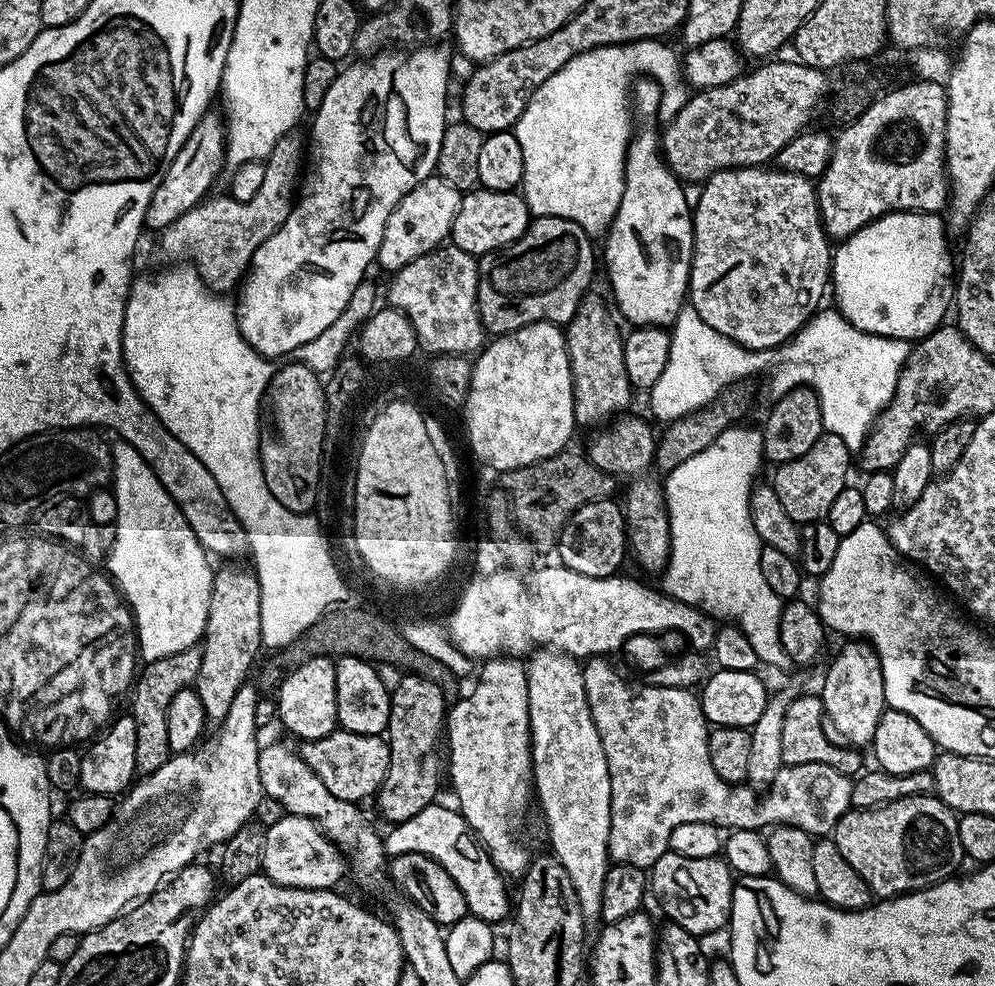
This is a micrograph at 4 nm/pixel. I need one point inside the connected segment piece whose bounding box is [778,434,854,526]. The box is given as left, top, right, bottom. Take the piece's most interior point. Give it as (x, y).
(822, 473)

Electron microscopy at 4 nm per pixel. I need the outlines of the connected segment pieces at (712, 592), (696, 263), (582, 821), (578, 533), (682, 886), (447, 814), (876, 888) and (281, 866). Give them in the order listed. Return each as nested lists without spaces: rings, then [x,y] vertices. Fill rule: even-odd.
[[[731,426],[701,453],[686,459],[663,477],[664,503],[667,504],[672,518],[672,553],[669,554],[668,565],[662,573],[662,588],[676,600],[695,604],[701,612],[707,612],[716,618],[725,616],[728,619],[725,621],[735,622],[746,634],[746,638],[750,638],[750,646],[757,661],[761,665],[773,664],[780,668],[789,663],[780,637],[782,601],[774,594],[774,590],[770,590],[770,586],[766,586],[766,578],[762,578],[762,545],[750,514],[750,498],[757,479],[756,471],[764,463],[763,431],[759,427]],[[688,488],[704,488],[704,496],[688,496]]]
[[[753,166],[751,168],[723,168],[722,171],[716,172],[709,180],[703,181],[700,197],[694,200],[694,211],[692,213],[692,269],[690,270],[690,278],[688,279],[688,291],[690,293],[690,307],[698,310],[698,318],[702,318],[702,322],[706,322],[706,326],[714,326],[714,330],[718,330],[718,334],[722,334],[726,338],[730,338],[734,343],[740,344],[743,348],[751,348],[753,350],[775,350],[781,344],[792,339],[813,316],[816,315],[821,307],[820,299],[823,298],[824,292],[830,288],[830,273],[832,270],[833,249],[828,249],[830,245],[830,237],[824,230],[824,225],[820,223],[820,204],[816,201],[816,184],[807,176],[800,176],[797,172],[782,172],[772,166]]]
[[[536,650],[527,661],[528,670],[528,730],[532,734],[532,782],[534,796],[540,799],[544,820],[548,823],[548,840],[552,843],[551,855],[560,859],[574,882],[578,894],[580,913],[585,921],[595,921],[602,906],[602,882],[610,867],[608,839],[610,838],[610,814],[612,813],[612,787],[606,754],[602,750],[602,738],[596,729],[592,711],[586,698],[584,670],[575,656],[555,650]]]
[[[612,498],[595,500],[582,506],[569,518],[560,531],[559,563],[563,567],[587,576],[614,576],[621,571],[620,563],[626,556],[626,529],[624,509]]]
[[[666,851],[658,862],[650,869],[650,892],[656,895],[660,908],[665,912],[671,923],[682,926],[690,935],[704,938],[707,932],[716,932],[720,927],[729,923],[732,915],[732,889],[734,887],[734,873],[728,867],[728,861],[720,856],[710,858],[686,858],[674,851]]]
[[[433,802],[414,814],[414,818],[391,825],[387,830],[388,836],[386,832],[383,842],[384,851],[389,857],[415,852],[429,856],[445,868],[465,895],[466,906],[471,915],[489,922],[509,919],[510,900],[508,904],[508,888],[504,885],[506,877],[496,869],[490,854],[476,839],[476,833],[455,807],[443,808],[440,802]]]
[[[911,796],[883,804],[881,808],[850,810],[836,823],[834,839],[842,858],[858,870],[858,874],[872,891],[873,897],[891,898],[905,896],[908,892],[918,892],[921,888],[931,888],[942,880],[947,880],[965,859],[962,846],[958,842],[958,816],[945,806],[939,796]]]
[[[285,815],[278,822],[267,825],[266,846],[262,854],[263,875],[270,877],[275,884],[287,888],[326,888],[337,887],[336,883],[346,876],[346,857],[333,841],[325,836],[316,821],[305,816]]]

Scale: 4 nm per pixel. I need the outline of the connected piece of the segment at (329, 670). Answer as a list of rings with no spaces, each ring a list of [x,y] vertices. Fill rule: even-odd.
[[[315,656],[291,669],[279,681],[278,720],[294,735],[297,741],[326,738],[337,731],[336,722],[336,660],[330,656]]]

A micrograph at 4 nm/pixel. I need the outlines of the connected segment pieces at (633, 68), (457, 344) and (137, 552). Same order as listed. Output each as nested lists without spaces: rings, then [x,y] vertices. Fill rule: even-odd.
[[[659,39],[635,40],[629,44],[611,44],[586,50],[558,74],[550,74],[528,100],[526,110],[516,119],[514,131],[518,146],[522,146],[524,183],[522,195],[533,217],[553,216],[578,222],[582,230],[593,238],[603,237],[616,217],[624,193],[624,163],[628,157],[628,143],[634,135],[634,109],[630,103],[630,85],[641,74],[657,81],[672,80],[678,68],[672,65],[672,52]]]
[[[441,246],[414,258],[414,262],[395,272],[387,303],[410,318],[416,331],[416,343],[428,354],[476,354],[486,344],[486,329],[476,305],[479,277],[477,257],[455,246]]]
[[[139,458],[132,459],[117,459],[114,464],[116,537],[113,538],[112,549],[108,552],[106,572],[128,607],[132,609],[139,655],[145,661],[150,661],[185,652],[187,648],[197,647],[201,643],[210,606],[214,568],[213,565],[208,565],[209,557],[204,548],[196,541],[196,536],[185,522],[176,503],[170,498],[170,494],[160,486],[156,475],[148,469],[148,463]]]

